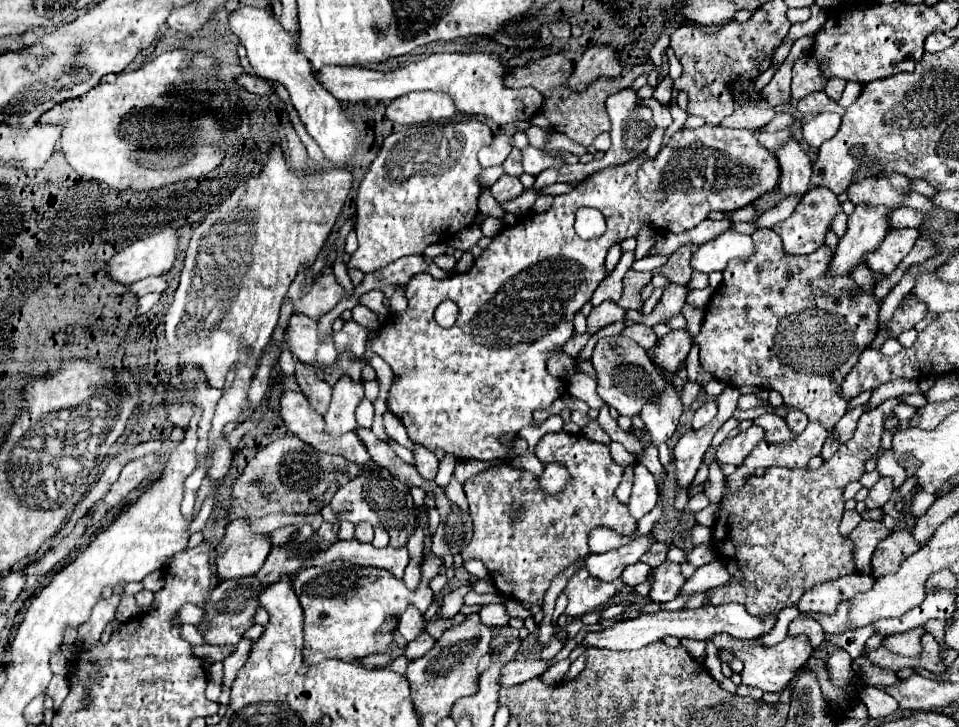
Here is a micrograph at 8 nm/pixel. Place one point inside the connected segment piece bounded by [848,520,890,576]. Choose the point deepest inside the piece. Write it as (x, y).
(865, 537)

